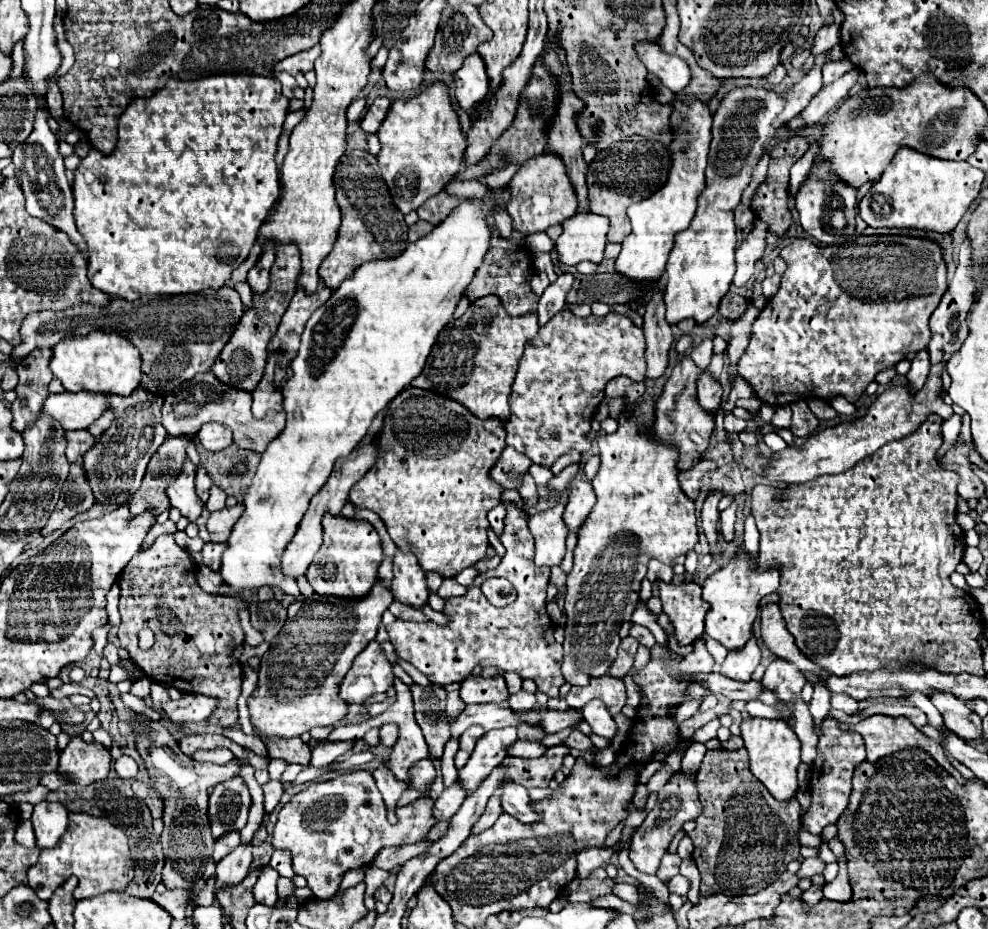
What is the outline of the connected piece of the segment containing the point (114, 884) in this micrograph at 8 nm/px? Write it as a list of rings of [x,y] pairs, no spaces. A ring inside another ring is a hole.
[[[70,813],[68,831],[52,849],[42,849],[38,863],[28,869],[28,883],[38,897],[48,901],[54,889],[60,887],[70,875],[76,875],[80,881],[74,891],[76,899],[94,897],[106,891],[124,891],[134,877],[134,865],[124,831],[112,825],[108,819],[98,819],[88,813]]]

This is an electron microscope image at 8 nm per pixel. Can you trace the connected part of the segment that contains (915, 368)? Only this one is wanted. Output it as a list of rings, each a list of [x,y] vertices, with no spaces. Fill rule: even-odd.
[[[922,349],[920,353],[916,353],[914,361],[912,361],[912,367],[908,371],[908,385],[912,387],[912,391],[920,389],[928,377],[928,371],[930,371],[930,355],[928,355],[928,349]]]

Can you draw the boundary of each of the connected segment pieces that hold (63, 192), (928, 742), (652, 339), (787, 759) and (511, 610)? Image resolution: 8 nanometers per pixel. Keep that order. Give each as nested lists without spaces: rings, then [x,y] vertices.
[[[42,111],[36,113],[36,127],[30,137],[24,141],[24,145],[18,145],[12,155],[12,163],[20,167],[20,181],[22,181],[22,191],[26,195],[26,211],[58,229],[68,233],[68,237],[76,243],[76,247],[86,253],[86,243],[76,231],[74,225],[74,199],[72,199],[72,189],[64,173],[64,163],[58,153],[58,141],[50,127],[46,125],[46,115]]]
[[[870,715],[870,717],[864,717],[860,723],[856,723],[856,725],[854,725],[854,731],[858,731],[858,733],[862,735],[864,745],[866,745],[866,759],[872,761],[872,763],[878,761],[878,759],[884,757],[884,755],[890,755],[890,753],[900,751],[900,749],[906,749],[906,747],[922,747],[922,749],[926,749],[926,751],[936,759],[936,763],[938,763],[942,769],[946,769],[948,773],[952,773],[958,781],[964,781],[964,777],[962,777],[962,775],[950,765],[950,761],[946,759],[946,755],[944,755],[944,747],[942,747],[938,741],[926,737],[918,727],[914,727],[914,723],[912,723],[908,717]]]
[[[656,293],[656,297],[652,297],[652,301],[646,305],[644,325],[642,325],[648,347],[646,349],[648,379],[658,379],[668,365],[668,349],[674,337],[672,337],[672,325],[666,321],[664,313],[666,309],[664,309],[663,294]]]
[[[746,717],[740,725],[744,747],[750,755],[750,771],[764,787],[780,801],[792,799],[796,795],[796,769],[800,765],[800,741],[792,727],[784,719],[764,719],[764,717]]]
[[[508,503],[504,529],[498,535],[506,553],[500,565],[486,573],[488,577],[506,577],[514,585],[518,597],[512,605],[502,609],[494,607],[482,595],[478,577],[474,585],[466,587],[466,595],[446,599],[442,609],[448,617],[446,625],[438,625],[434,621],[414,623],[396,619],[386,627],[398,655],[422,671],[432,685],[444,687],[448,683],[460,683],[474,671],[476,665],[492,665],[502,671],[514,671],[522,679],[532,679],[538,685],[538,691],[548,697],[558,697],[558,689],[566,679],[562,675],[562,645],[554,639],[554,623],[546,611],[550,569],[536,567],[534,563],[534,541],[528,533],[528,517],[528,511],[520,509],[516,503]]]

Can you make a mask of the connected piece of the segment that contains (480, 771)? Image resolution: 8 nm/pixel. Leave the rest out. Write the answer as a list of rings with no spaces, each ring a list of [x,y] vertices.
[[[504,727],[504,729],[492,729],[488,731],[474,747],[474,753],[470,761],[458,771],[466,795],[472,795],[472,791],[480,785],[480,781],[504,761],[506,751],[512,747],[512,743],[518,739],[516,727]]]

